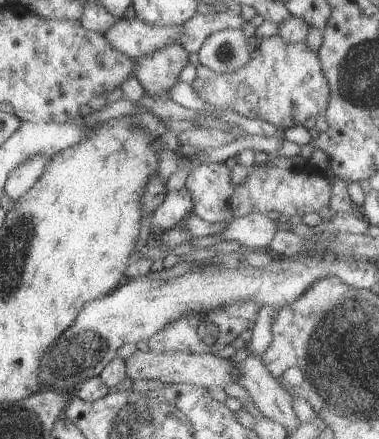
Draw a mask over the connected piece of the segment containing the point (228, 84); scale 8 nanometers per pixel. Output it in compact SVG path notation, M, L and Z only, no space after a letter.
M279 34L268 38L249 38L254 45L250 60L239 69L219 73L199 64L191 84L193 91L214 108L234 110L246 118L274 124L278 130L302 125L312 116L323 114L329 105L331 86L324 76L316 52L306 42L288 44Z

